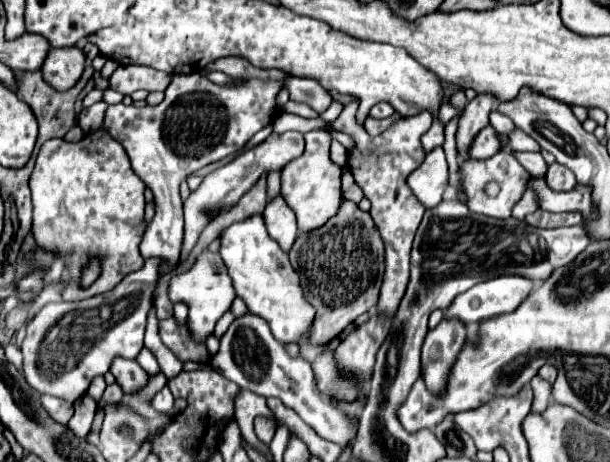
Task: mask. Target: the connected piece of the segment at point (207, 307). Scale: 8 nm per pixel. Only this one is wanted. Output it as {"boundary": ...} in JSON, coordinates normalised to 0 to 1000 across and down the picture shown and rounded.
{"boundary":[[[336,541],[310,589],[300,589],[300,593],[290,593],[280,602],[277,645],[284,654],[300,649],[310,658],[310,710],[323,736],[336,736],[349,719],[352,697],[362,688],[366,675],[375,671],[375,662],[385,645],[385,628],[382,628],[375,593],[369,584],[369,571],[362,567],[362,554],[356,545]]]}

